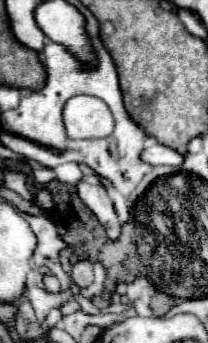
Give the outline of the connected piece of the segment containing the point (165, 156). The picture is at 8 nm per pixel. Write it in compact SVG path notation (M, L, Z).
M154 143L154 145L146 145L144 153L142 153L142 159L150 165L182 165L184 163L184 155L176 149L170 149L162 143Z

